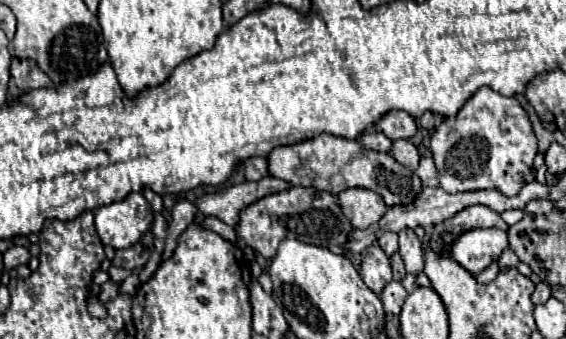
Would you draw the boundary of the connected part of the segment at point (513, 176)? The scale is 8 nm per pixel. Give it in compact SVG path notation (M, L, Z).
M482 87L466 101L466 105L454 115L446 117L430 139L430 151L434 165L438 169L440 187L446 193L462 193L462 191L476 191L476 189L492 189L498 187L504 195L512 197L516 195L522 185L532 175L532 161L538 153L538 141L532 131L532 125L528 121L526 111L520 107L520 103L514 97L504 97L490 87Z

